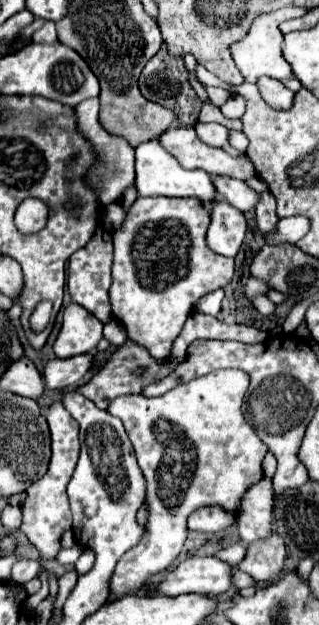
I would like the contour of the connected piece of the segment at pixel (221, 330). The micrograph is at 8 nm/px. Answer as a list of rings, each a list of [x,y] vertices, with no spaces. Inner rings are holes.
[[[195,311],[189,315],[183,331],[175,339],[171,357],[181,361],[185,357],[191,341],[209,339],[209,337],[245,337],[239,341],[241,343],[261,343],[267,339],[267,333],[261,329],[255,329],[255,327],[247,327],[247,325],[227,325],[227,323],[221,323],[217,317],[201,315]]]

